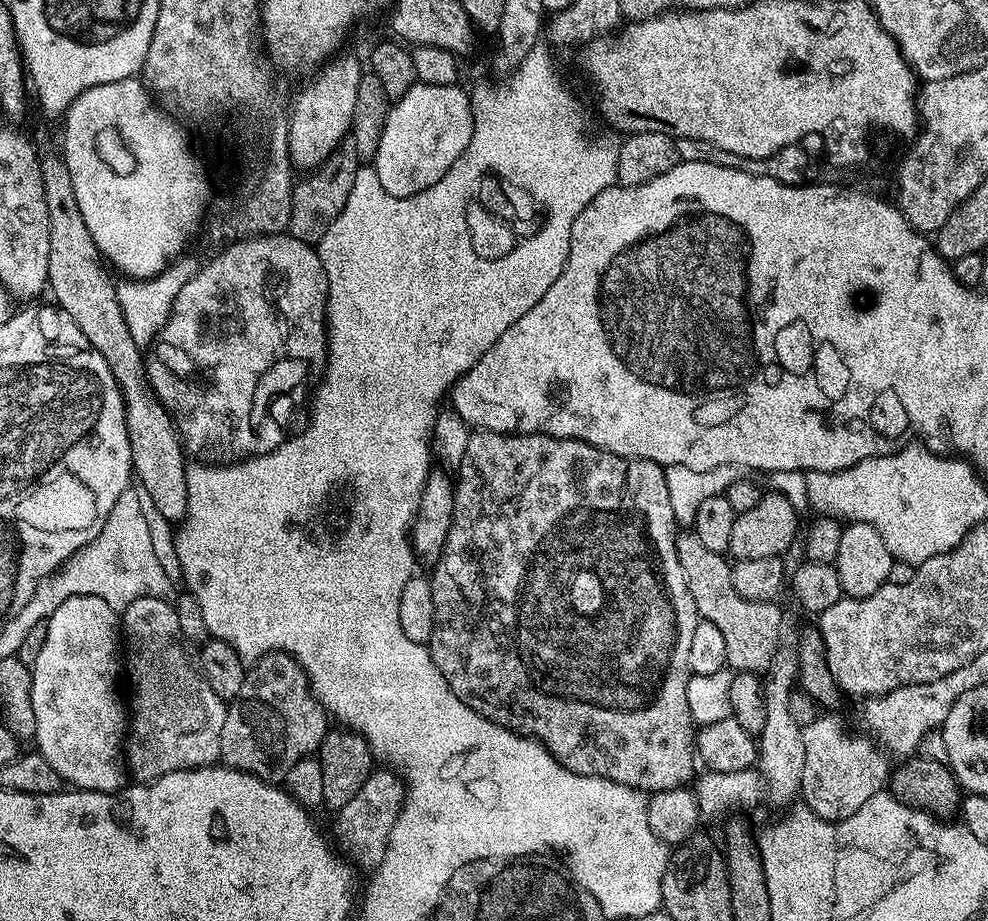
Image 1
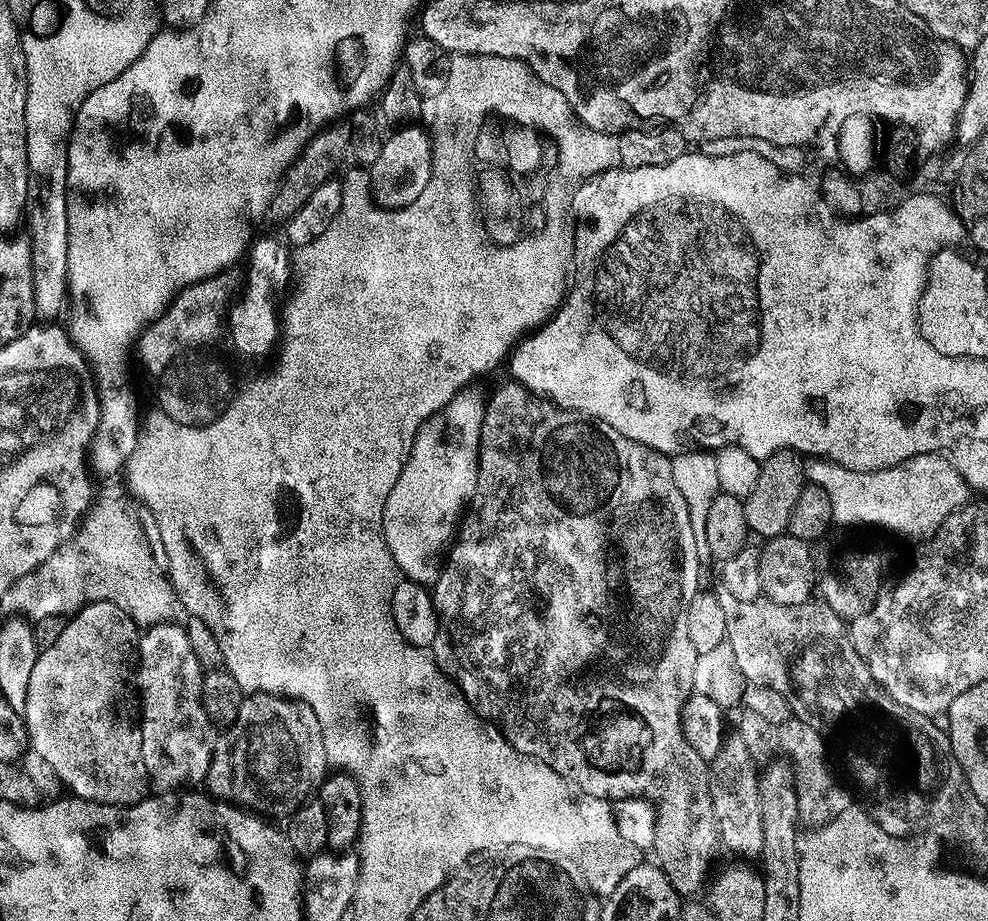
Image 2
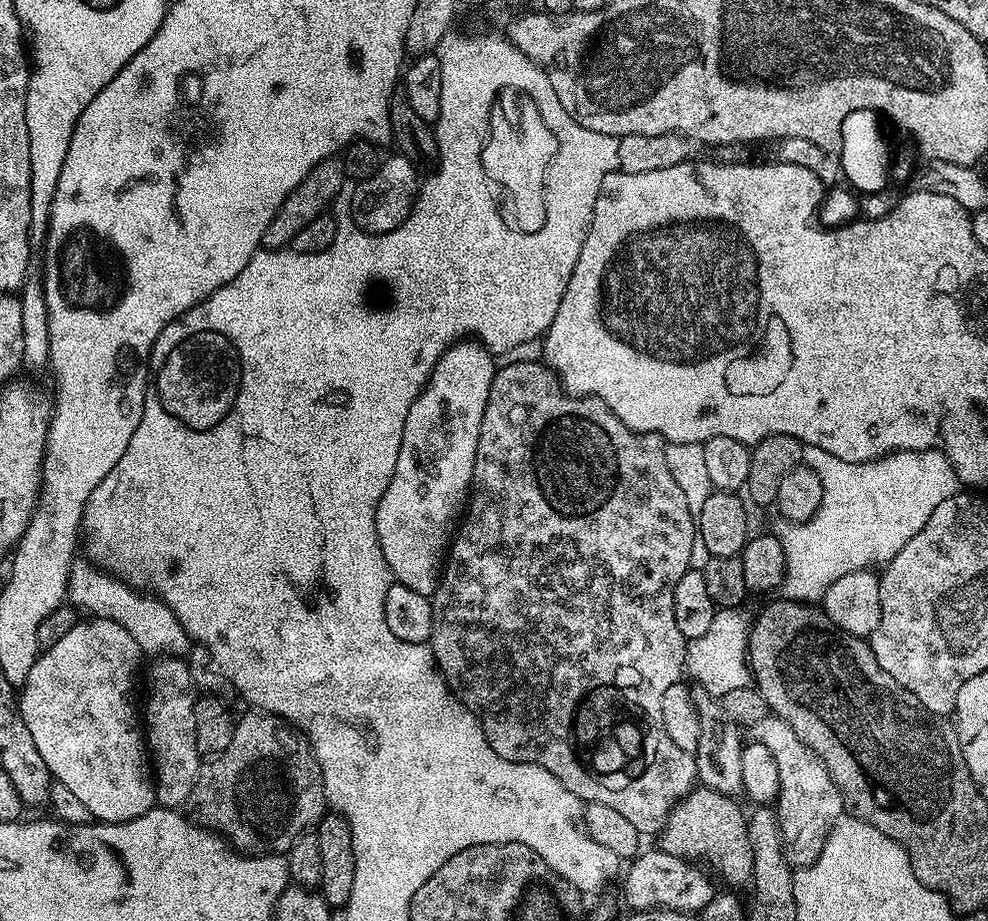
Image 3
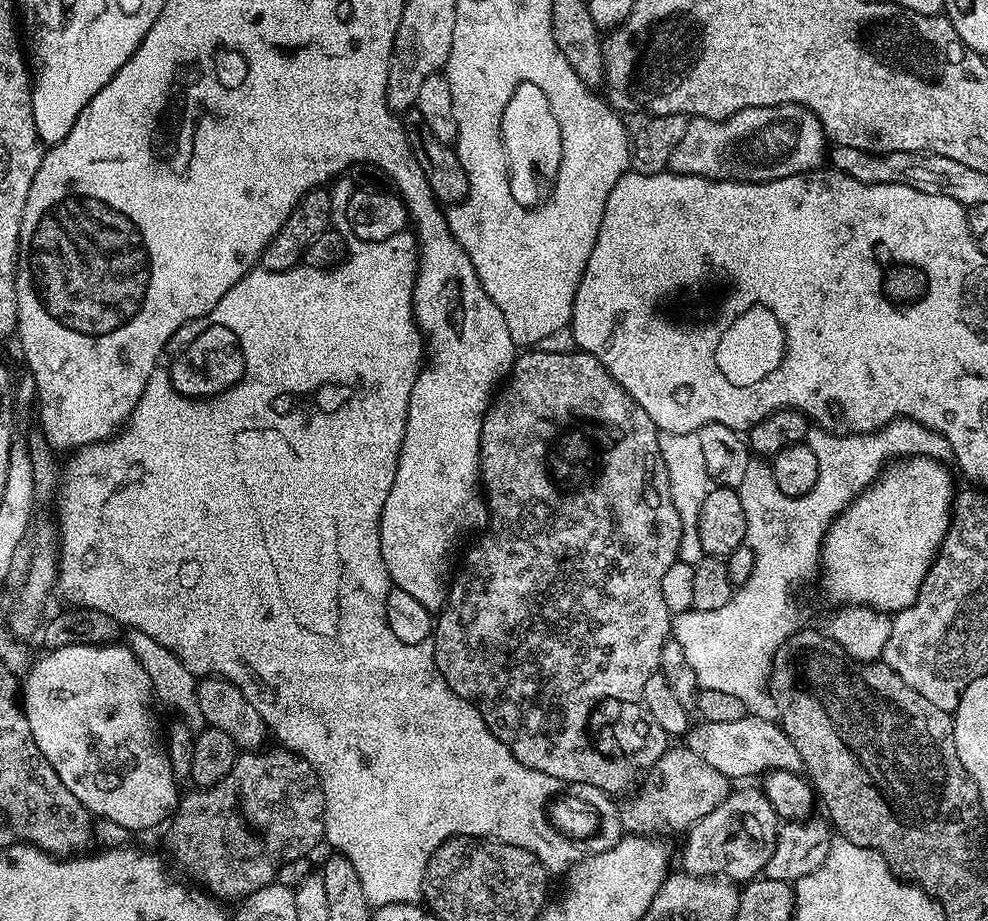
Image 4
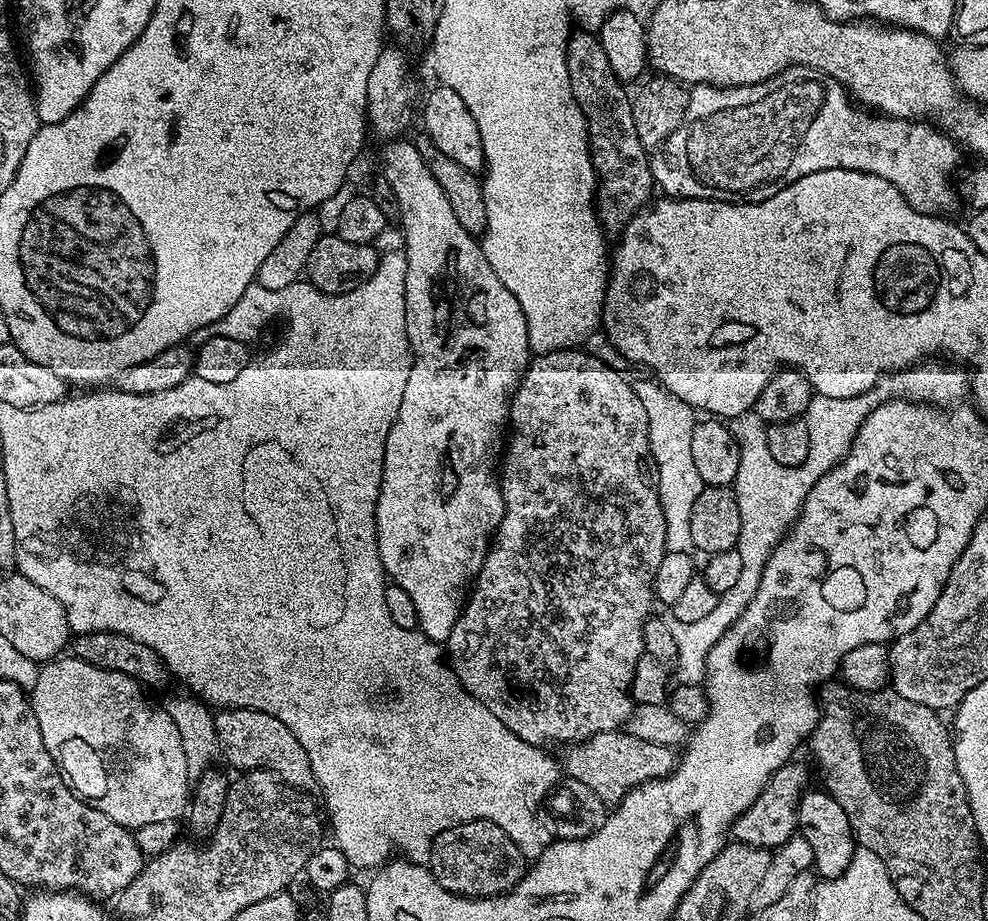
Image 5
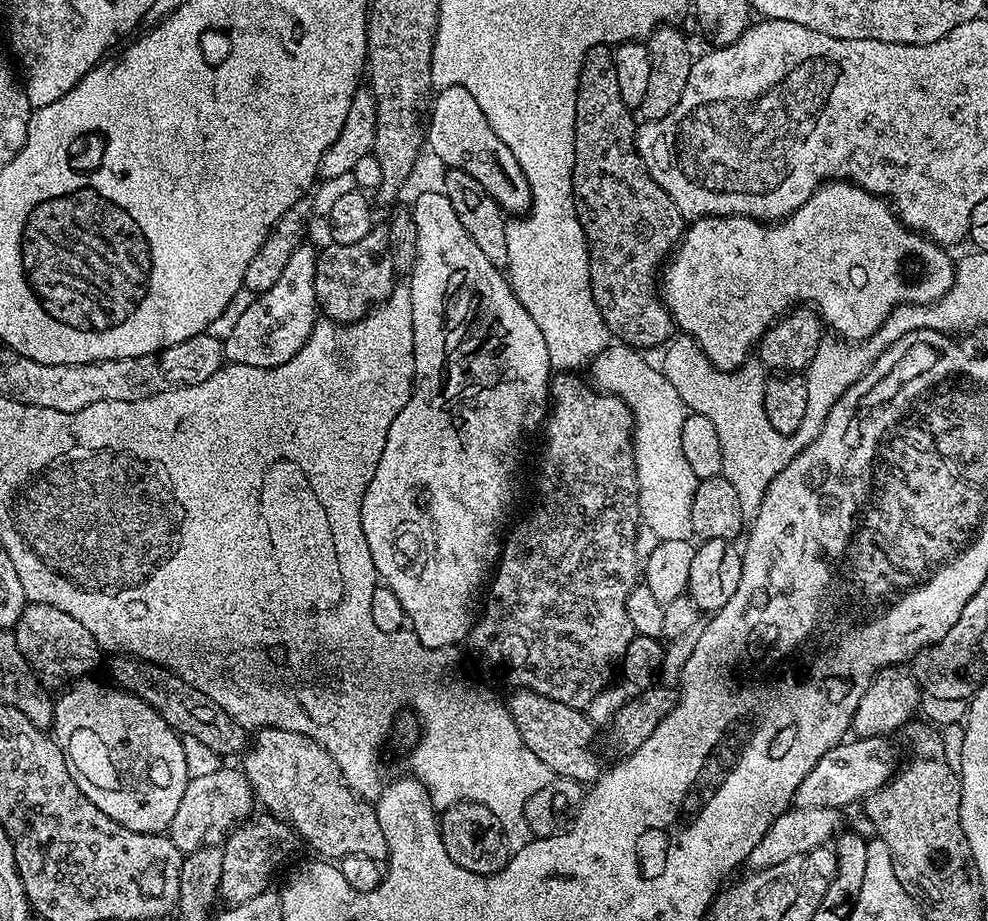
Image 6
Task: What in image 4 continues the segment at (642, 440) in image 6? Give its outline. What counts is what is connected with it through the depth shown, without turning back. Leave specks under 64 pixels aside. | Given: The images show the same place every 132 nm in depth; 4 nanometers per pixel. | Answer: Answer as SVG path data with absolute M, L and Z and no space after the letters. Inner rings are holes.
M660 432L660 449L662 462L666 462L666 474L670 478L670 498L682 522L678 559L695 565L705 557L702 541L698 539L698 513L702 510L702 502L706 502L708 489L713 487L712 480L706 474L706 461L702 446L698 443L698 432Z

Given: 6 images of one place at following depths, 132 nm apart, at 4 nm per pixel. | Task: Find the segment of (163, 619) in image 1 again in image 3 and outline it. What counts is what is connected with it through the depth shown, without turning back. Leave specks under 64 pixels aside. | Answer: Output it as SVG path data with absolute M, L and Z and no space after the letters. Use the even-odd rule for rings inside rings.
M165 654L151 663L148 668L148 697L142 700L142 728L154 765L156 802L161 808L180 810L191 801L194 782L202 767L196 737L198 689L192 680L192 669L187 659Z

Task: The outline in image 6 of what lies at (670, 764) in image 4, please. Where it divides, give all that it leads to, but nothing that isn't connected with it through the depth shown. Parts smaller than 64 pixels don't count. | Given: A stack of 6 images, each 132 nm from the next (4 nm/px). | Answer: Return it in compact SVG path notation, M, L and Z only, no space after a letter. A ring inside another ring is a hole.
M527 690L513 691L513 696L506 700L508 714L514 720L514 726L522 732L522 742L546 762L546 766L557 777L574 780L581 786L595 782L601 774L602 765L592 753L592 739L596 732L585 713L578 708L571 708L562 702L554 702L537 692Z

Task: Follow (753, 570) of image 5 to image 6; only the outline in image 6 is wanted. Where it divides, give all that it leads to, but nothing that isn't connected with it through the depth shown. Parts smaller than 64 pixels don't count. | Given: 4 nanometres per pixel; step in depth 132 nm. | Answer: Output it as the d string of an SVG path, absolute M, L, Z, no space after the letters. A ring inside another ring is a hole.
M688 338L673 339L663 349L664 376L678 390L684 407L689 413L697 412L702 418L710 418L714 430L718 430L718 446L722 446L719 471L734 486L738 503L742 506L745 521L750 522L762 506L762 498L770 482L796 456L796 448L788 448L786 436L778 434L770 426L770 418L764 413L764 384L760 380L762 365L759 359L749 358L734 372L722 372L715 368L700 348Z

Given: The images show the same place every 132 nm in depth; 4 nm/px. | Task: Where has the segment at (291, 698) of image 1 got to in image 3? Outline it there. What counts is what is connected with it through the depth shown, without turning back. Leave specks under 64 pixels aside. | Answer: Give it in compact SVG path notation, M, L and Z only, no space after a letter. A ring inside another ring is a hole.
M248 710L244 717L235 721L236 729L230 738L230 746L224 752L218 752L201 767L198 778L194 782L192 799L190 801L191 815L196 823L208 828L211 832L219 832L237 852L250 856L263 856L265 854L284 854L291 848L292 843L299 840L309 830L315 829L322 817L326 814L326 801L324 799L324 775L312 753L312 745L307 736L299 728L285 721L283 716L271 716L269 712Z

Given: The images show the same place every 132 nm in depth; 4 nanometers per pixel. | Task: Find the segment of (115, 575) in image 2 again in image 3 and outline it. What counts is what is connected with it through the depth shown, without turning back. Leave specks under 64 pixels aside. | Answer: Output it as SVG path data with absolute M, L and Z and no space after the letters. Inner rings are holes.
M86 558L73 561L67 586L67 599L77 609L85 608L93 617L118 622L118 626L122 626L122 630L126 630L126 634L130 634L130 638L138 642L141 653L148 655L149 652L149 657L152 658L159 658L165 654L181 658L189 655L190 637L185 632L182 622L178 622L174 610L170 610L170 606L166 606L164 601L155 595L137 590L131 583L113 576Z

